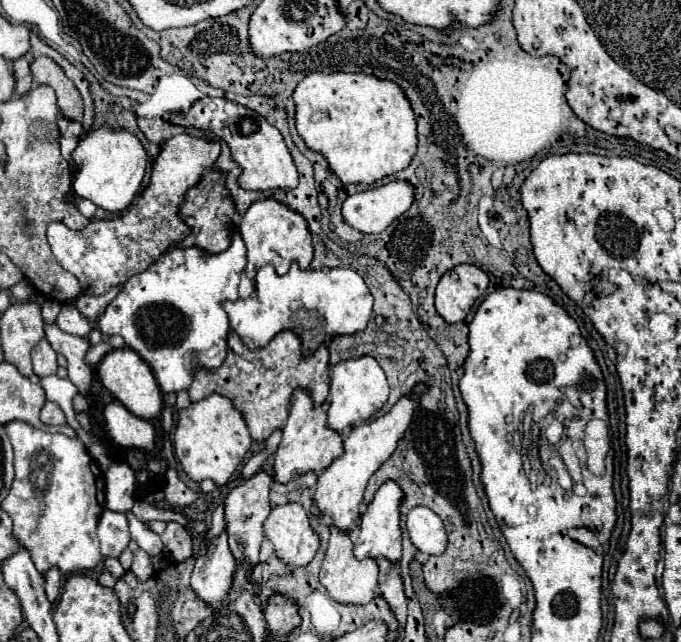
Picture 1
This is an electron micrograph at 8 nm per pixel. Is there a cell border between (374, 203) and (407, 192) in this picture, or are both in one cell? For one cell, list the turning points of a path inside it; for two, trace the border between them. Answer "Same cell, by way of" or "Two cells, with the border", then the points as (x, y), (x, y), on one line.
Same cell, by way of (390, 201)

